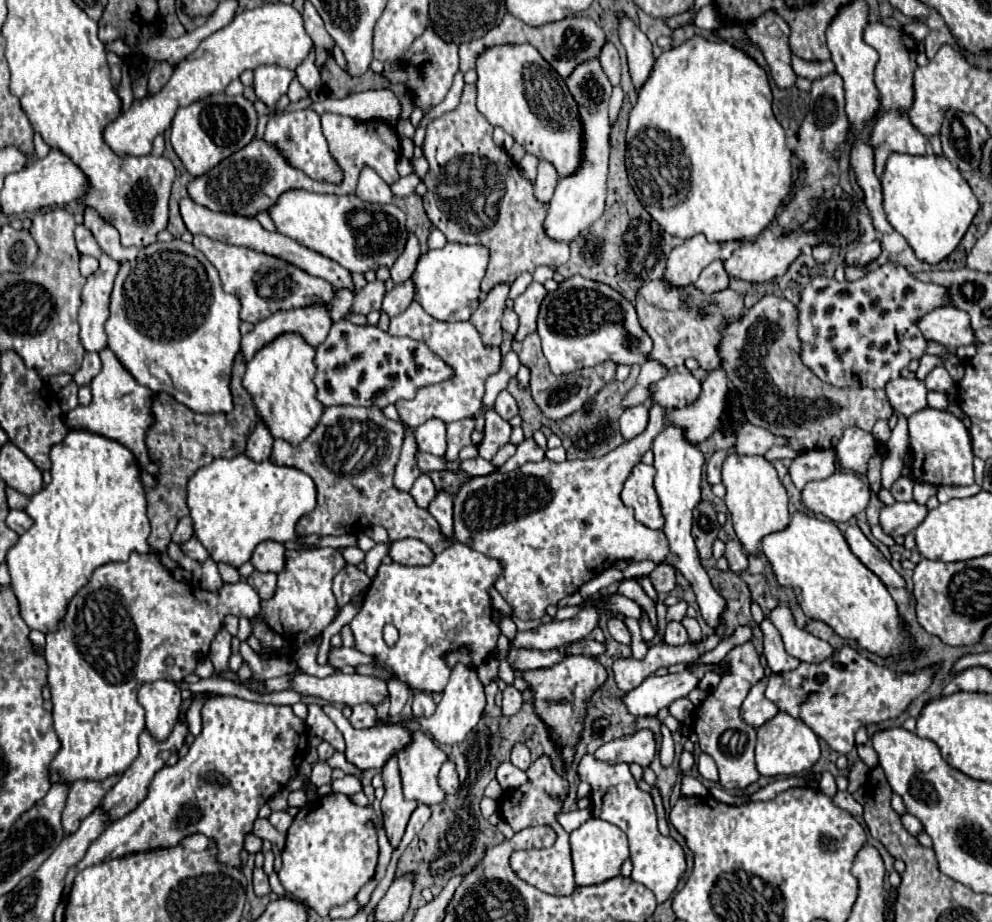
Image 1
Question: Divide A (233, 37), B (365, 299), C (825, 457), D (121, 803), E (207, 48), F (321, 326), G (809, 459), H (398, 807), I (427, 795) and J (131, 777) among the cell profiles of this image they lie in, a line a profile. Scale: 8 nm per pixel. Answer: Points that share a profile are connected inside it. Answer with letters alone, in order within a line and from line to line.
A E
B
C G
D J
F
H
I

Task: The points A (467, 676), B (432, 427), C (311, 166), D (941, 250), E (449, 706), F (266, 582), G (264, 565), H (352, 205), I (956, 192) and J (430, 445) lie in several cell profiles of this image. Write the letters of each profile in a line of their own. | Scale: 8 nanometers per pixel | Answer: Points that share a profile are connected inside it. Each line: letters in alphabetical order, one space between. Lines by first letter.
A E
B J
C
D I
F
G
H

